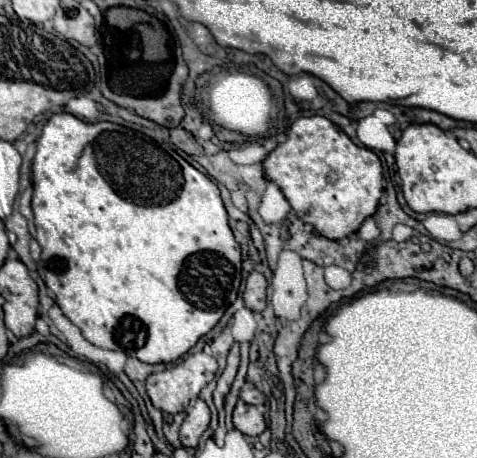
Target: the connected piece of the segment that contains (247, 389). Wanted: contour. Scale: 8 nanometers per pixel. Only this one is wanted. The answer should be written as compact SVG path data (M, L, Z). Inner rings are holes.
M244 384L244 388L242 388L242 400L248 402L248 404L262 404L266 398L264 398L264 394L262 394L258 388L254 388L252 384Z

